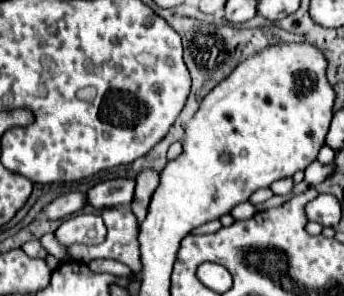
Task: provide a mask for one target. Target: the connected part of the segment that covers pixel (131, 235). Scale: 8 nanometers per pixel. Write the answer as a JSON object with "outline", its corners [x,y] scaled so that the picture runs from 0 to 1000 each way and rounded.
{"outline":[[[326,699],[326,706],[302,706],[297,740],[314,767],[308,814],[279,834],[209,828],[209,841],[198,841],[203,868],[250,889],[273,875],[331,875],[372,895],[384,922],[407,922],[413,889],[407,889],[407,834],[401,834],[401,747],[390,720]]]}

